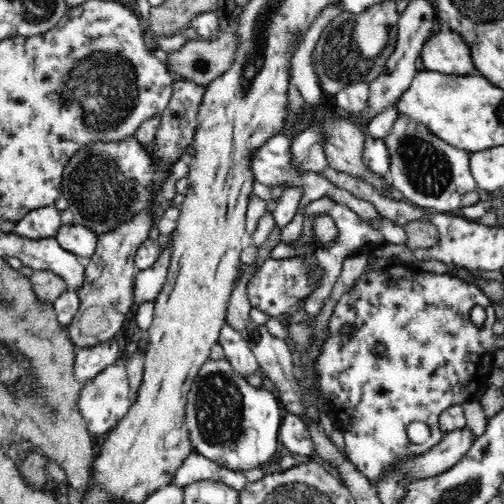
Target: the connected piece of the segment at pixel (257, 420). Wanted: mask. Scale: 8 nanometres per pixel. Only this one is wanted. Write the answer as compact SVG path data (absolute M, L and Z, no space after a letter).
M227 358L210 359L200 368L185 406L193 454L230 471L258 469L274 458L283 415L277 394L246 381Z

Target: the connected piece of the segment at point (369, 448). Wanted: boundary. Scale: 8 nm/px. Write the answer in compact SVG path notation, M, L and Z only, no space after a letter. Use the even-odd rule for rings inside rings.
M398 262L391 263L390 266L385 267L380 272L366 272L360 278L360 282L356 284L354 290L350 290L350 292L342 295L342 298L334 306L333 313L329 318L328 341L321 348L320 355L316 360L318 363L316 369L318 369L318 375L320 375L321 393L325 394L325 398L329 402L329 412L336 416L334 426L344 436L348 460L354 465L356 471L362 472L362 475L366 475L368 480L373 480L374 482L374 480L380 478L382 471L390 468L394 462L398 462L398 460L402 460L402 458L406 458L406 456L411 454L417 455L422 452L428 452L430 448L433 448L435 444L442 440L444 432L442 432L442 427L440 427L439 423L442 412L451 406L462 405L466 400L478 398L488 384L490 374L494 369L492 366L495 354L493 342L497 335L492 331L492 325L495 320L494 308L491 305L490 299L474 283L456 277L456 275L422 272L414 267ZM474 306L482 306L486 313L485 325L481 331L474 327L474 324L470 321L470 310ZM342 326L351 328L353 333L338 331ZM415 420L424 422L430 429L430 437L423 444L415 444L406 435L406 428Z

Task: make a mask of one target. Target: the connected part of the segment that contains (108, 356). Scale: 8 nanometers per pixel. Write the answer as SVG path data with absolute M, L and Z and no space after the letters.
M114 338L102 341L98 346L75 350L74 374L83 385L98 376L102 370L110 368L118 360L118 343Z

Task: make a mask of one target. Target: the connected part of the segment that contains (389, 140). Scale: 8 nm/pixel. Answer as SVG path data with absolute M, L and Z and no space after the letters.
M399 113L383 141L389 156L387 178L391 181L392 190L400 192L408 203L422 206L422 209L432 208L432 210L436 210L436 213L450 214L450 210L458 210L461 207L460 200L464 194L476 190L477 182L469 167L469 153L444 142L414 118Z

